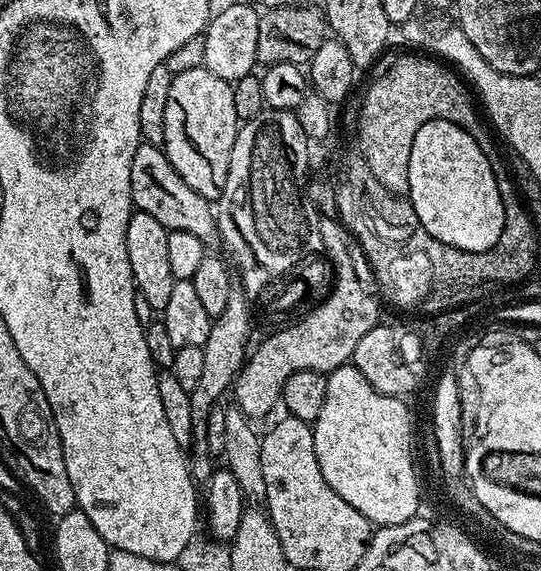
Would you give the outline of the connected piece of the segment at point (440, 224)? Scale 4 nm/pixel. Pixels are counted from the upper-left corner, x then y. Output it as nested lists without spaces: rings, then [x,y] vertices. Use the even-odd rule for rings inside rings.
[[[429,121],[424,123],[424,127],[420,127],[420,131],[416,131],[408,163],[408,200],[420,223],[424,223],[424,231],[440,239],[440,243],[479,253],[488,251],[494,246],[496,239],[500,239],[506,216],[502,196],[498,190],[498,174],[488,155],[480,151],[474,135],[461,129],[459,125],[447,121]]]

